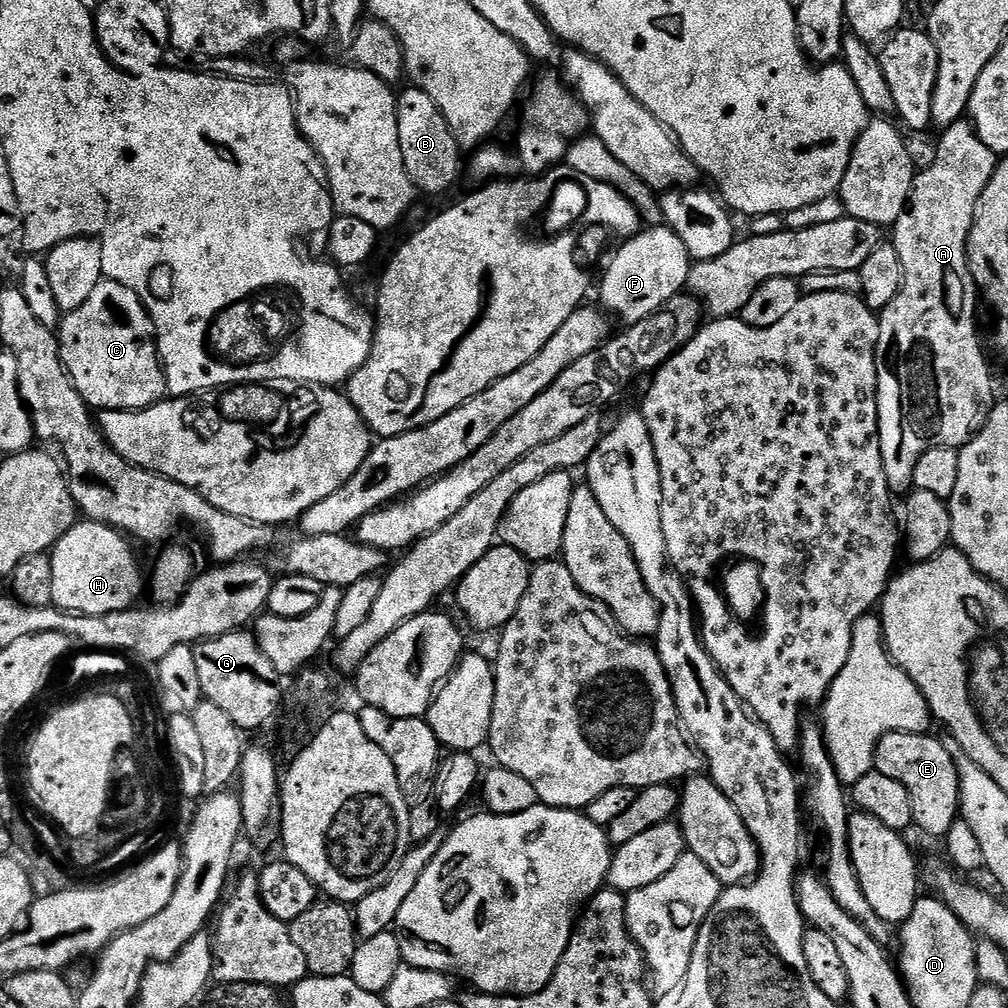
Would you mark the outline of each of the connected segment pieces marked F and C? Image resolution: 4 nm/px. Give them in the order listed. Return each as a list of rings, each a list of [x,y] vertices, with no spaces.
[[[667,226],[645,227],[636,236],[627,237],[621,244],[624,245],[617,250],[616,257],[609,262],[608,269],[604,272],[604,281],[600,284],[601,301],[599,300],[599,303],[615,319],[617,316],[618,319],[624,320],[625,325],[637,324],[642,322],[642,318],[646,318],[664,307],[670,298],[679,296],[685,291],[688,283],[688,271],[691,270],[693,261],[689,257],[682,238],[678,238],[678,234],[674,234]]]
[[[101,278],[78,310],[61,319],[60,357],[89,408],[133,412],[165,399],[168,387],[153,332],[152,319],[132,288],[107,278]]]

